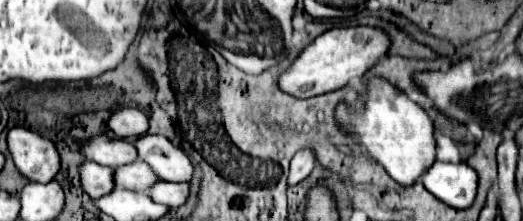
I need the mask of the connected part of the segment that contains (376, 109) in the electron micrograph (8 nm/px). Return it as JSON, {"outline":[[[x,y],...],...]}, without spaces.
{"outline":[[[372,78],[360,98],[364,98],[366,104],[364,114],[356,114],[352,102],[340,104],[336,108],[336,120],[348,134],[360,136],[372,158],[380,162],[398,184],[412,186],[420,176],[424,176],[432,162],[436,162],[434,124],[428,112],[382,78]]]}

